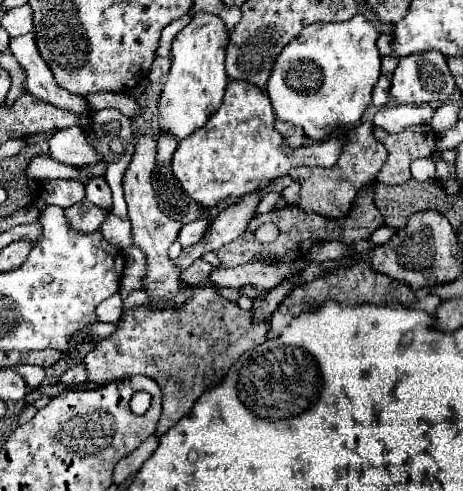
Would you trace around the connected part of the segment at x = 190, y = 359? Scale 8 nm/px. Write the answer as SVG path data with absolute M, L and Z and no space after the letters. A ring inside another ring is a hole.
M196 289L192 299L172 311L152 307L128 309L114 335L104 339L84 357L88 381L110 383L130 375L148 375L160 383L164 393L164 411L156 435L164 435L176 425L196 403L196 399L216 385L228 369L246 351L266 341L268 321L252 323L252 311L242 311L236 303L228 303L216 289Z

